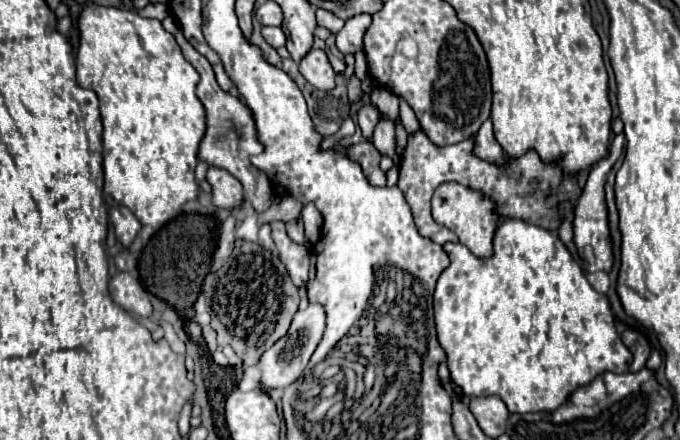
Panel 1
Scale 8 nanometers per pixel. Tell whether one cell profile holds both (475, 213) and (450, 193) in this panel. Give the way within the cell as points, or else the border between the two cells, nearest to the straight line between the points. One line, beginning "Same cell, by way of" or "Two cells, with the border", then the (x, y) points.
Same cell, by way of (463, 206)

